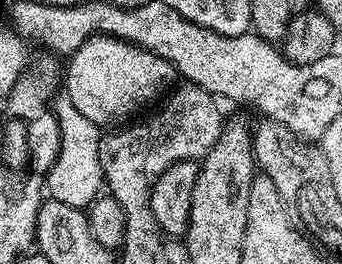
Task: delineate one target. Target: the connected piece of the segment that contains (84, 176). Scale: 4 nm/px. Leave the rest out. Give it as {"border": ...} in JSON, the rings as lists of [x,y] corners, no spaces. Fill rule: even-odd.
{"border":[[[64,92],[56,95],[55,113],[57,123],[61,129],[61,147],[59,148],[59,156],[47,175],[47,194],[52,201],[85,208],[103,190],[103,167],[99,160],[99,144],[101,143],[102,131],[91,120],[87,120],[87,116],[81,115],[79,108],[75,108],[75,104],[71,104],[68,94]]]}

